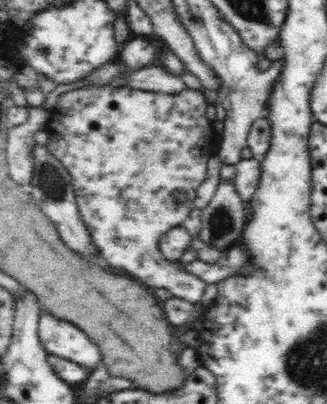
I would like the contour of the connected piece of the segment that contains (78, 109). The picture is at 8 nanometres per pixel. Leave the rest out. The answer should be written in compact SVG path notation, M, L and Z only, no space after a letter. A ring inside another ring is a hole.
M88 85L75 91L69 91L61 94L57 98L55 107L50 111L51 121L45 126L44 131L48 134L49 145L47 149L52 156L56 157L70 173L70 181L74 187L74 195L76 195L76 203L78 203L78 213L84 221L84 225L90 231L92 242L98 247L98 252L106 259L108 264L112 264L114 268L120 268L136 278L140 278L142 282L154 286L154 288L165 288L170 290L176 298L182 298L191 303L197 303L202 300L204 290L207 283L201 278L184 271L182 263L176 260L166 260L159 249L159 241L161 236L176 226L183 226L184 221L190 216L190 210L194 208L193 201L196 198L196 190L204 180L206 180L206 163L211 157L212 146L208 145L206 138L206 130L210 128L210 121L207 119L206 108L209 102L206 101L206 95L202 91L194 91L192 89L184 90L180 94L162 94L161 92L150 92L148 90L132 89L130 86L110 86L110 85ZM179 190L182 194L186 194L185 200L176 202L174 200L174 192Z

